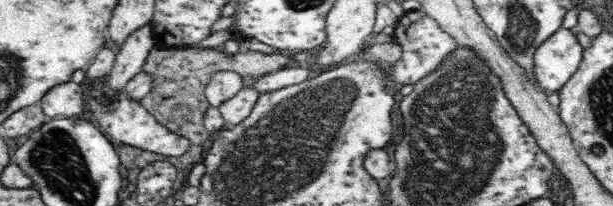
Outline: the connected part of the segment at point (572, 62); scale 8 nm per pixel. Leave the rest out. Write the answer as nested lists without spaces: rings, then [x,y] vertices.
[[[561,27],[553,36],[549,36],[533,54],[535,75],[543,91],[560,91],[560,88],[572,77],[581,64],[583,46],[577,41],[575,30]]]

